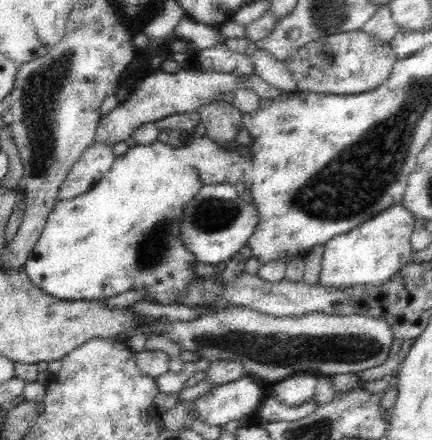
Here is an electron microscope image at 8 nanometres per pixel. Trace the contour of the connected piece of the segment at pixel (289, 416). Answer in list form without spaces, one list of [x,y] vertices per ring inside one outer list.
[[[276,397],[264,398],[260,402],[255,419],[261,423],[279,421],[293,422],[294,420],[310,416],[318,406],[319,404],[313,398],[303,402],[300,406],[286,406],[282,404],[280,399],[276,399]]]

